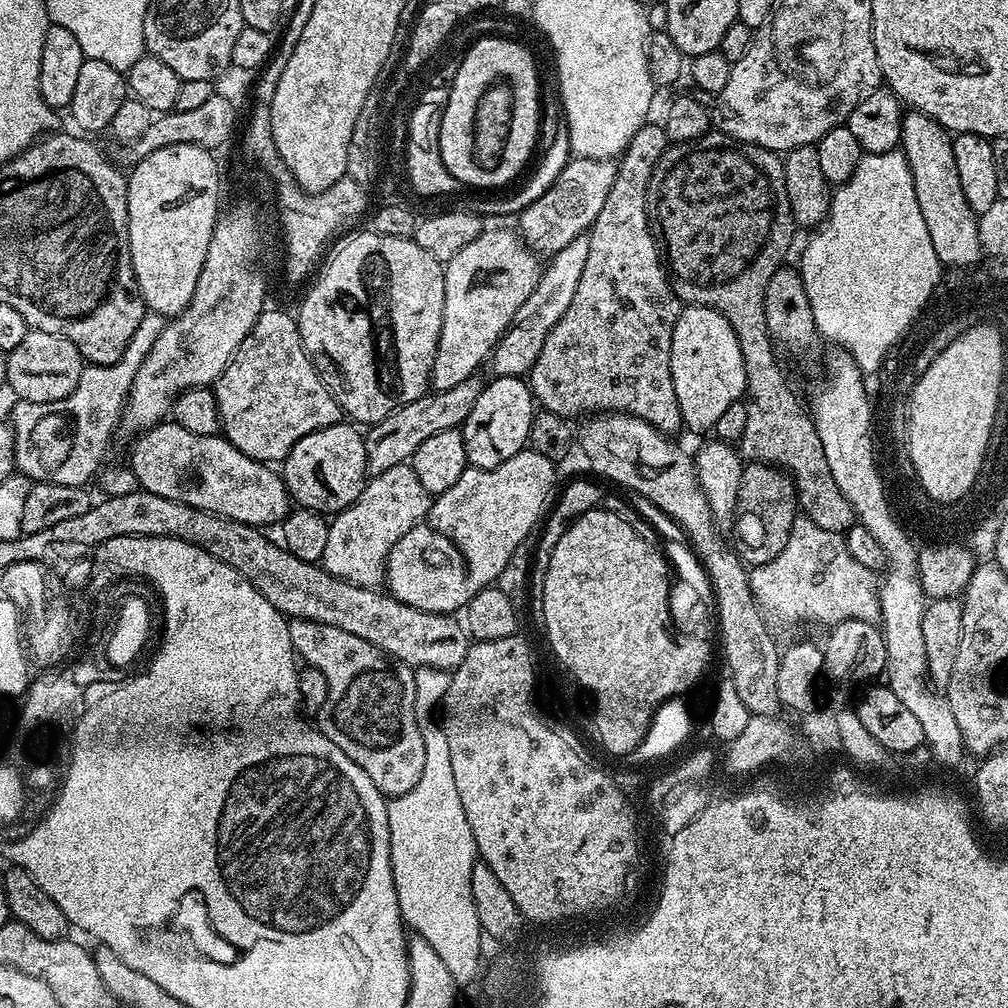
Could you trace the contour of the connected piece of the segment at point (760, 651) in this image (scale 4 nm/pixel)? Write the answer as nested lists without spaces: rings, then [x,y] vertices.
[[[613,412],[611,414],[596,414],[584,424],[584,429],[578,432],[578,448],[588,455],[592,468],[597,472],[597,477],[605,476],[624,488],[630,488],[633,493],[644,495],[662,509],[672,520],[675,520],[683,528],[683,535],[690,541],[691,547],[704,566],[708,583],[711,585],[711,595],[714,597],[714,620],[720,623],[720,644],[724,647],[724,660],[728,663],[730,678],[734,682],[734,688],[738,690],[738,698],[746,702],[749,713],[768,714],[772,707],[780,704],[778,698],[778,666],[780,665],[781,649],[776,648],[768,628],[764,625],[765,613],[756,599],[752,590],[749,569],[740,559],[739,551],[727,548],[716,537],[717,525],[714,523],[710,508],[705,501],[700,480],[696,477],[696,466],[691,455],[683,456],[676,452],[672,444],[668,444],[669,437],[659,432],[654,426],[650,426],[645,420],[630,416],[627,413]]]

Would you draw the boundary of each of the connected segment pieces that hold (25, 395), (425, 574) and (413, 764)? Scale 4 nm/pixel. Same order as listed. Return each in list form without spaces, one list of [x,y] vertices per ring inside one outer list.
[[[29,330],[19,346],[8,353],[7,387],[12,387],[13,397],[34,403],[50,403],[66,398],[78,386],[79,375],[86,367],[78,346],[64,336]]]
[[[531,450],[506,458],[506,462],[497,468],[465,468],[462,478],[458,478],[450,490],[439,493],[431,501],[426,519],[415,524],[390,550],[386,561],[386,584],[388,580],[387,591],[391,598],[423,612],[456,614],[467,609],[474,594],[499,581],[514,550],[529,539],[527,536],[532,527],[534,532],[541,523],[557,487],[556,468],[550,458]]]
[[[289,619],[290,642],[297,657],[305,665],[322,670],[326,676],[328,687],[328,721],[322,724],[325,736],[350,758],[374,782],[385,798],[401,796],[414,786],[418,786],[418,778],[422,778],[422,770],[426,766],[426,746],[422,738],[421,723],[416,718],[416,699],[414,698],[414,668],[400,660],[393,660],[381,653],[378,646],[358,638],[354,634],[346,634],[346,630],[338,630],[338,626],[316,624],[313,620]]]

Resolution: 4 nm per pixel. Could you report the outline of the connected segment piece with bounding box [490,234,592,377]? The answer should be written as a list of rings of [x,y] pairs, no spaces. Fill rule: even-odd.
[[[583,234],[555,252],[543,265],[536,289],[532,291],[530,298],[526,298],[526,302],[522,302],[522,306],[518,306],[518,314],[514,314],[508,331],[500,337],[499,344],[490,356],[493,377],[523,377],[532,369],[542,350],[542,342],[546,342],[550,330],[556,325],[558,318],[566,314],[567,307],[574,299],[574,290],[578,290],[578,278],[582,278],[582,270],[586,266],[586,254],[590,254],[591,249],[591,239]]]

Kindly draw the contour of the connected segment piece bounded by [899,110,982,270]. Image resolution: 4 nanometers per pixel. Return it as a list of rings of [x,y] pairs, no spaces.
[[[908,110],[903,113],[899,147],[914,178],[914,198],[918,198],[918,210],[922,210],[926,230],[930,230],[934,254],[938,254],[940,262],[949,263],[954,270],[960,270],[981,259],[982,251],[977,228],[978,216],[966,202],[966,194],[958,178],[953,139],[953,133],[925,112]]]

